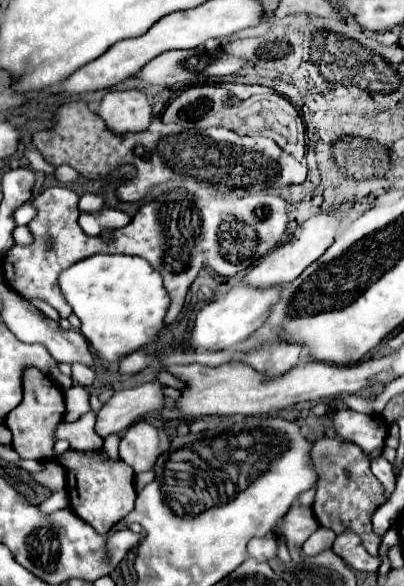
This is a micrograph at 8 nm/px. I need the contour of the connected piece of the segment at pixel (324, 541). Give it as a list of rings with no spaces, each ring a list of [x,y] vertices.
[[[320,526],[320,528],[308,538],[308,542],[304,542],[304,552],[306,552],[308,556],[318,556],[320,552],[330,550],[332,544],[334,544],[334,534],[332,534],[332,530]]]

